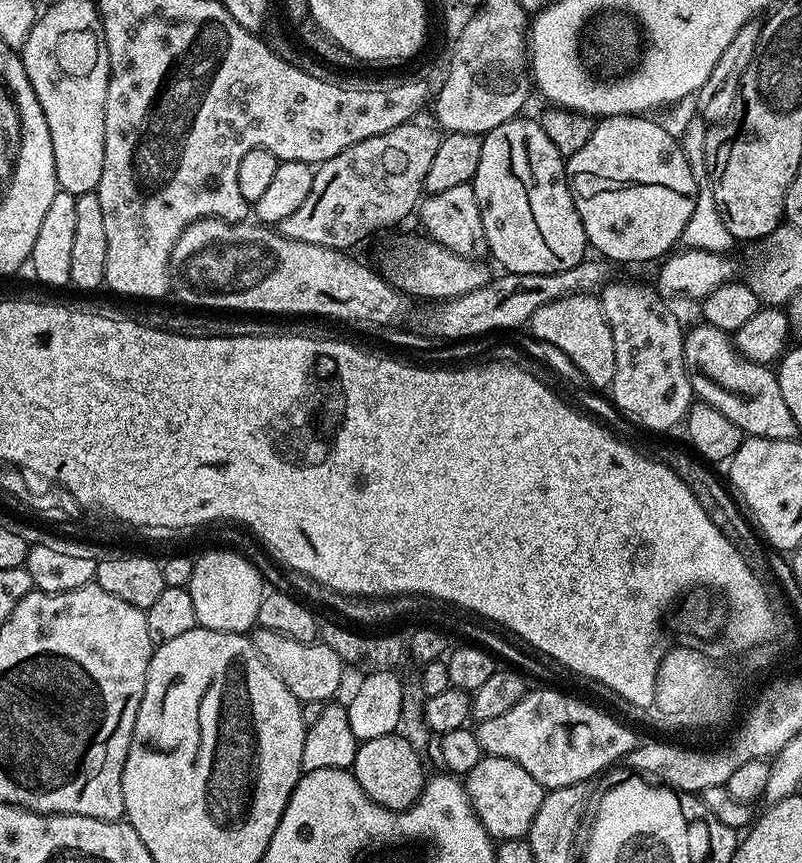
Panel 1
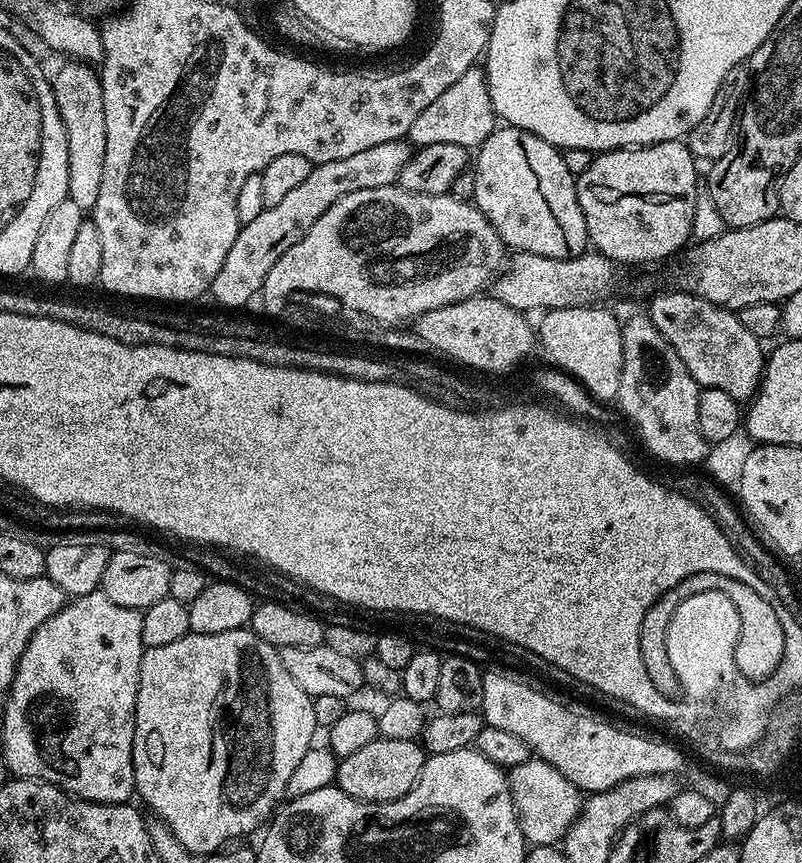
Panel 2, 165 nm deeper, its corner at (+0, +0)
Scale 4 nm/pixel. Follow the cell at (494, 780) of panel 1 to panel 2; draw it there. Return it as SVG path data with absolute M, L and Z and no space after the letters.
M529 758L522 766L514 766L507 773L508 789L516 807L516 817L520 819L520 829L529 845L559 845L570 826L578 818L582 807L582 793L579 788L566 778L566 774L558 774L550 762L539 758Z

